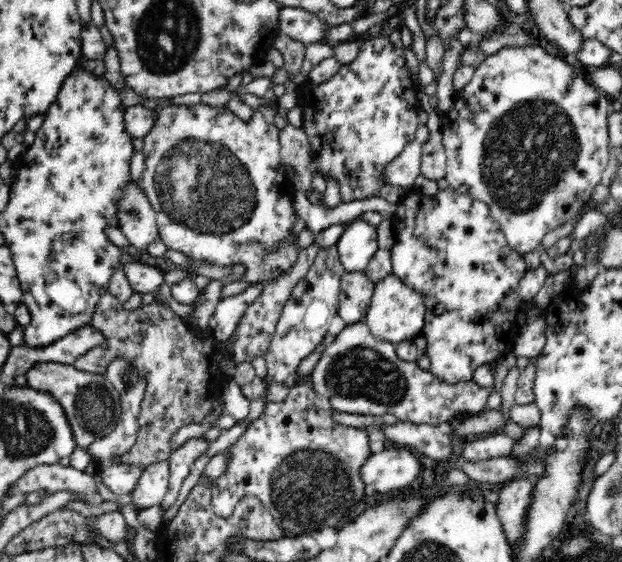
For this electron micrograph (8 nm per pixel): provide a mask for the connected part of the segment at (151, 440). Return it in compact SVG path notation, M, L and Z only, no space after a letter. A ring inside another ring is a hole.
M109 292L100 297L100 301L94 307L90 325L106 334L104 347L94 347L80 356L73 364L82 371L93 374L105 375L107 363L116 356L126 356L134 362L134 366L144 374L146 378L146 393L142 401L140 415L138 415L139 432L137 441L132 448L121 453L120 457L100 463L100 467L108 465L131 465L143 472L148 465L160 463L169 459L173 448L174 433L182 429L184 425L200 423L212 409L212 404L221 397L222 385L226 382L220 359L227 352L227 341L217 341L210 330L196 330L185 323L185 320L172 311L172 307L166 298L160 301L154 300L148 305L142 305L138 309L124 309L122 302L115 300Z

